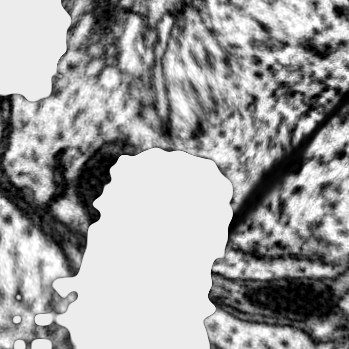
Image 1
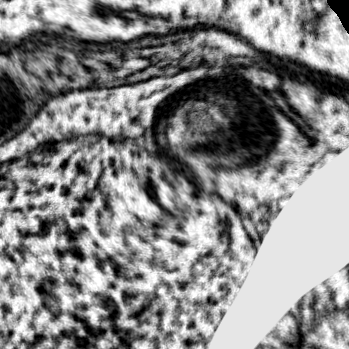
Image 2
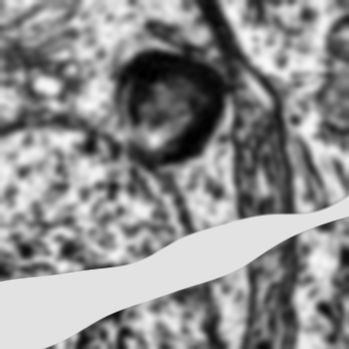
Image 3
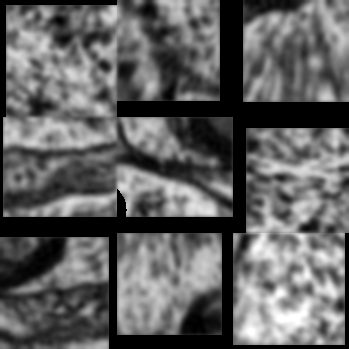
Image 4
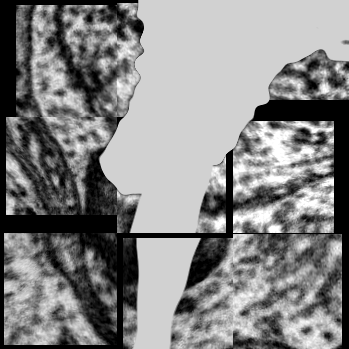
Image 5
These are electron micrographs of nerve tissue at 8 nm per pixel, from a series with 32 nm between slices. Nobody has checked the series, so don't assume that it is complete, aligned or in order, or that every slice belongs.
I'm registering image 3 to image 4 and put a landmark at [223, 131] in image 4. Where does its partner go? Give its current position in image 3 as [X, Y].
[196, 89]

